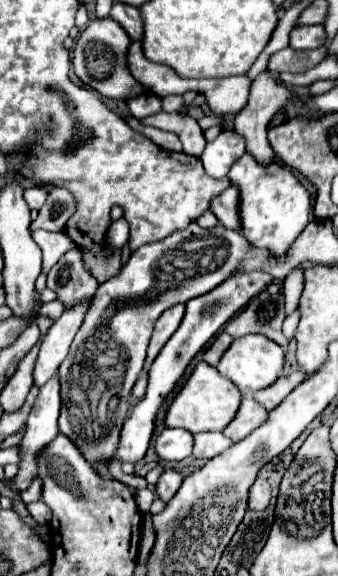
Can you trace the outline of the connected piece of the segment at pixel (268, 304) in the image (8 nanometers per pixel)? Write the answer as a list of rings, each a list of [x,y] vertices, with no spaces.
[[[267,291],[259,293],[249,301],[249,305],[241,313],[237,313],[233,319],[225,323],[225,331],[235,339],[249,333],[261,333],[279,343],[281,347],[287,347],[287,339],[281,333],[285,311],[283,301],[285,301],[283,293],[277,295],[269,295]]]

